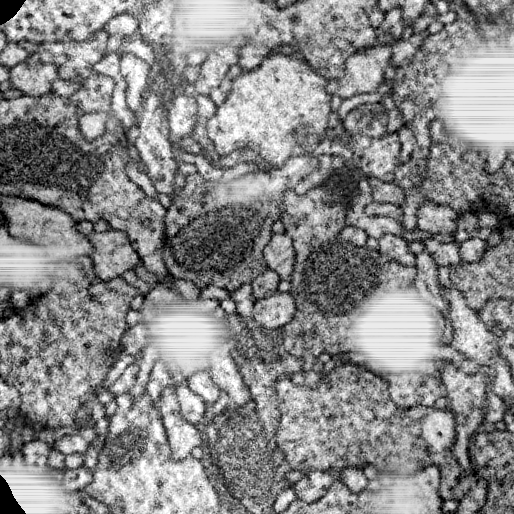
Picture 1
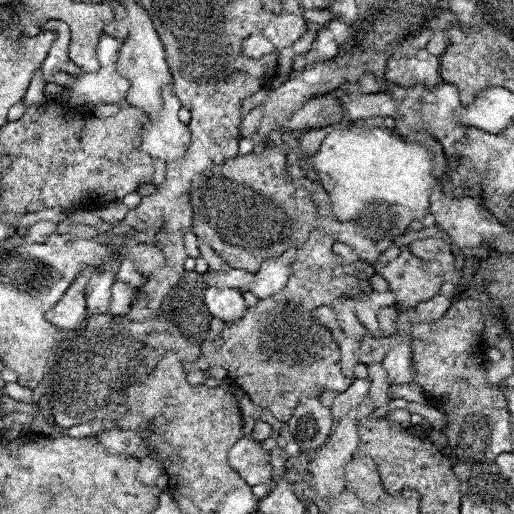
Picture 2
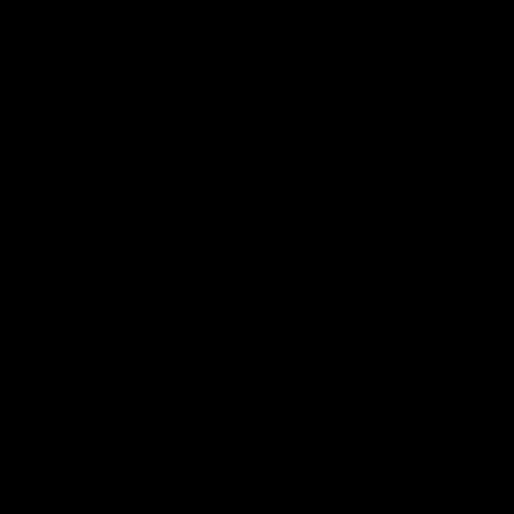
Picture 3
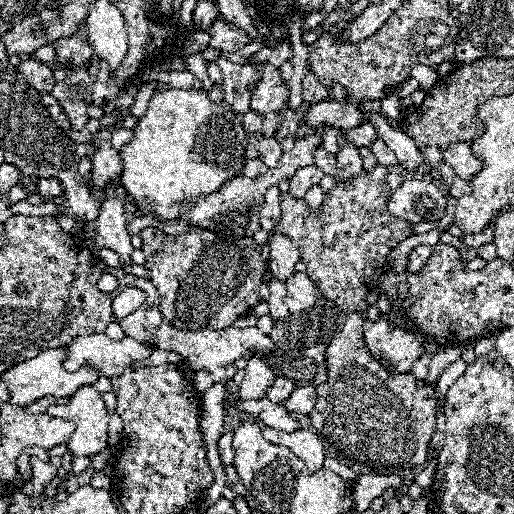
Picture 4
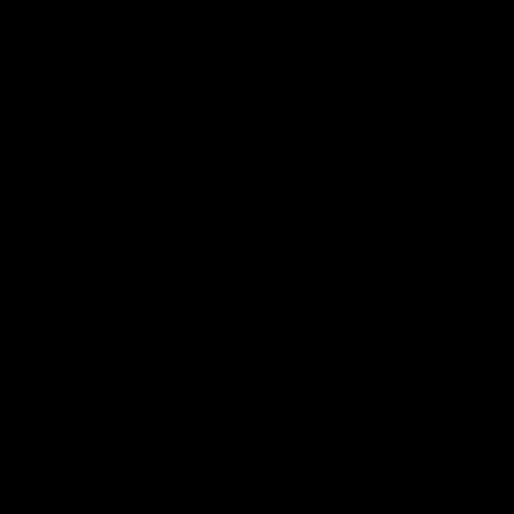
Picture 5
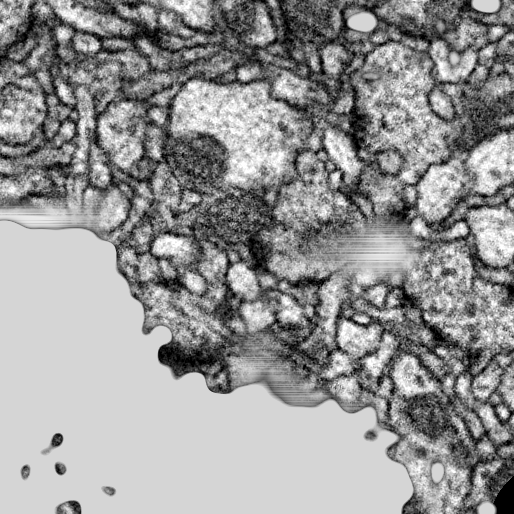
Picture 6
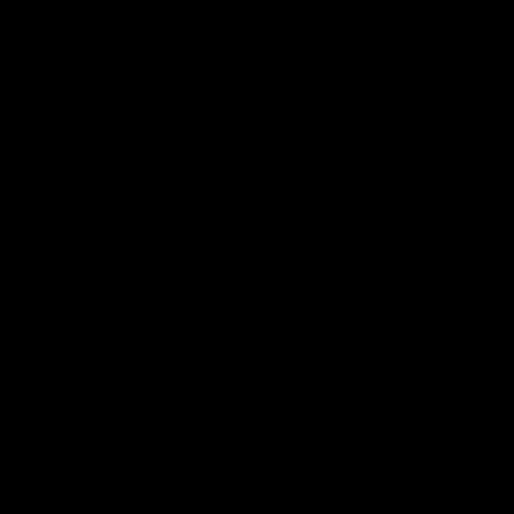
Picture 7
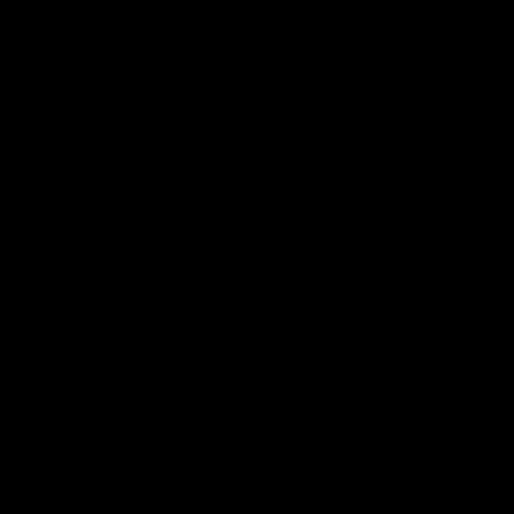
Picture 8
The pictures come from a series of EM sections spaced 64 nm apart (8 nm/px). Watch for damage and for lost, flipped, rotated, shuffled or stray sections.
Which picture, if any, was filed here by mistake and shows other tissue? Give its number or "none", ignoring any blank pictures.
none

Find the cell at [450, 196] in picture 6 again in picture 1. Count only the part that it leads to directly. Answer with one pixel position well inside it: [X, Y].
[114, 256]

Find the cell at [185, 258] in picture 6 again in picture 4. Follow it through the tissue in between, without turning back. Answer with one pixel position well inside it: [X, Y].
[303, 179]

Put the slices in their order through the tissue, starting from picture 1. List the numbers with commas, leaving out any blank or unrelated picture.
1, 2, 4, 6

